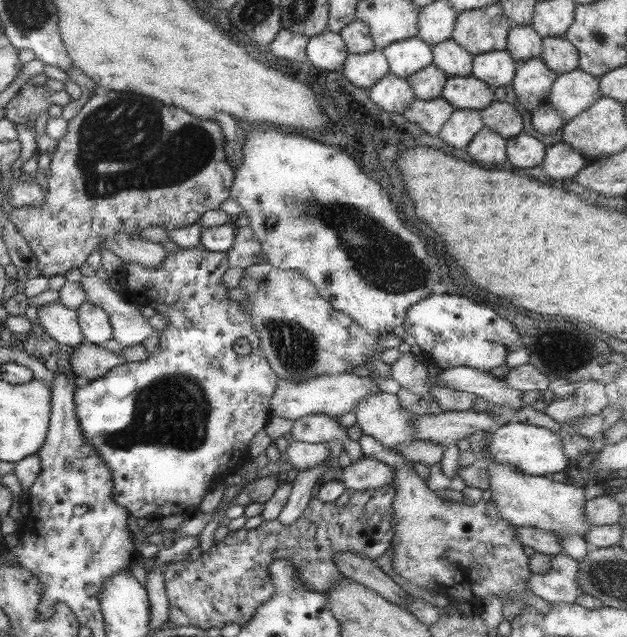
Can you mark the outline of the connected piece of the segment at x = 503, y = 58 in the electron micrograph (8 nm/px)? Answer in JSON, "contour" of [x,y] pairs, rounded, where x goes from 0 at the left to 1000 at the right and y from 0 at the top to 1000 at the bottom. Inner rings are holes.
{"contour":[[[807,78],[780,80],[754,88],[750,118],[789,140],[815,130],[823,104]]]}

